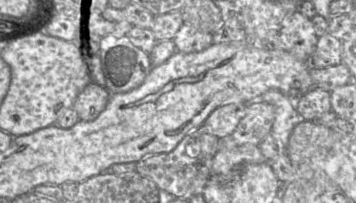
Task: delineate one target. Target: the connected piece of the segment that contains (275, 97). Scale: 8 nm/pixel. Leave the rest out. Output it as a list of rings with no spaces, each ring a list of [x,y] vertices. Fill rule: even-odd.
[[[265,92],[257,100],[269,103],[275,108],[275,119],[270,131],[278,146],[283,146],[287,153],[288,140],[294,127],[302,121],[296,110],[295,100],[282,92]]]

